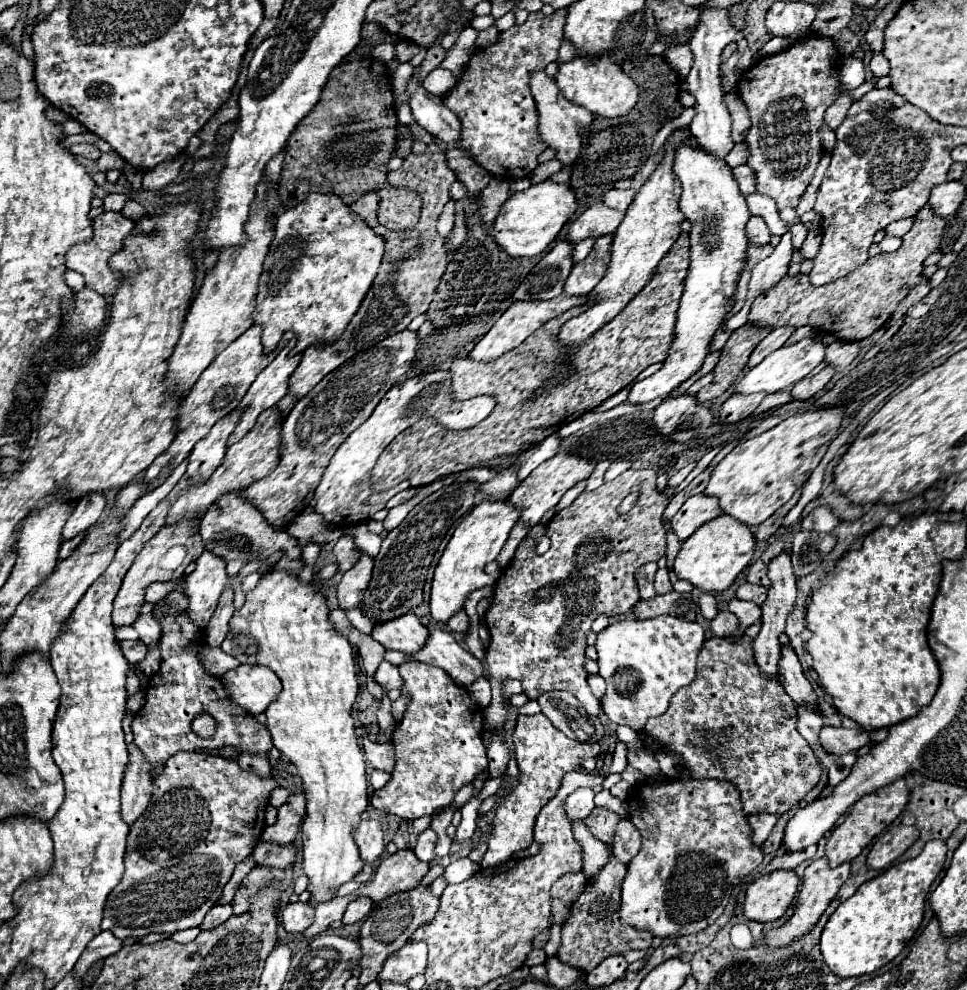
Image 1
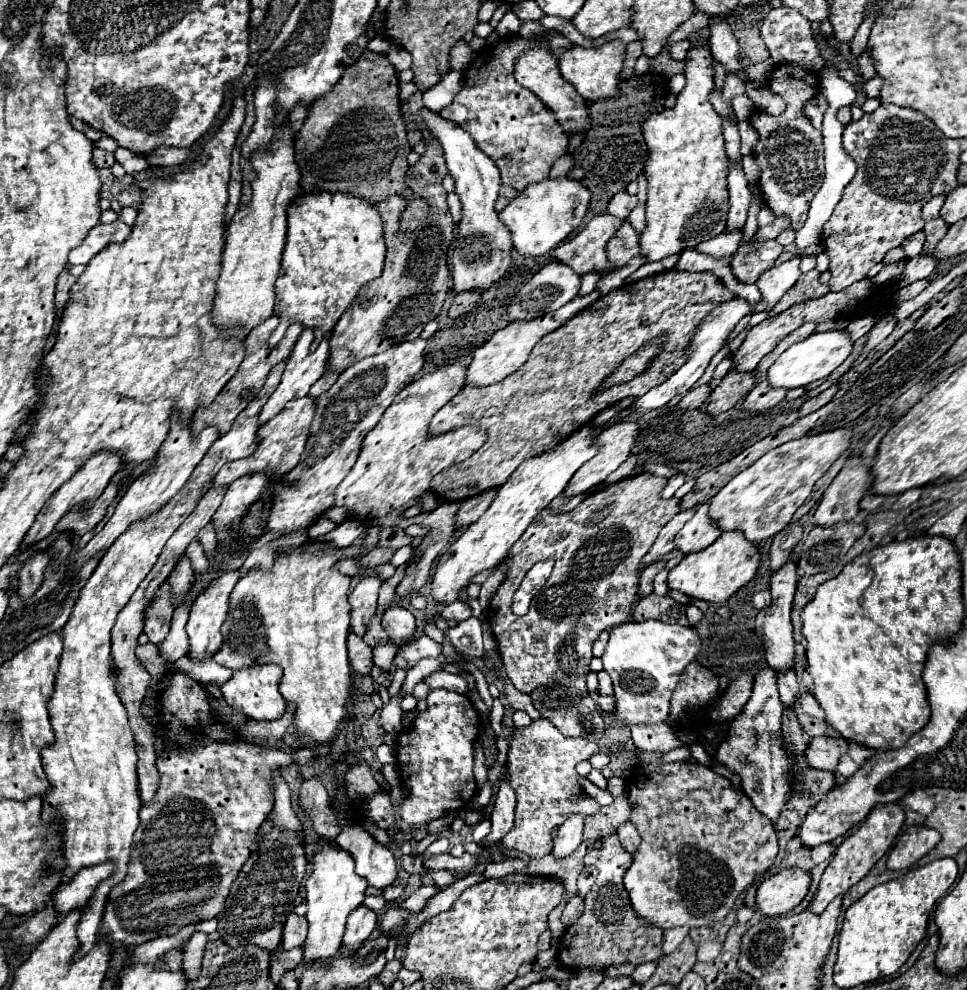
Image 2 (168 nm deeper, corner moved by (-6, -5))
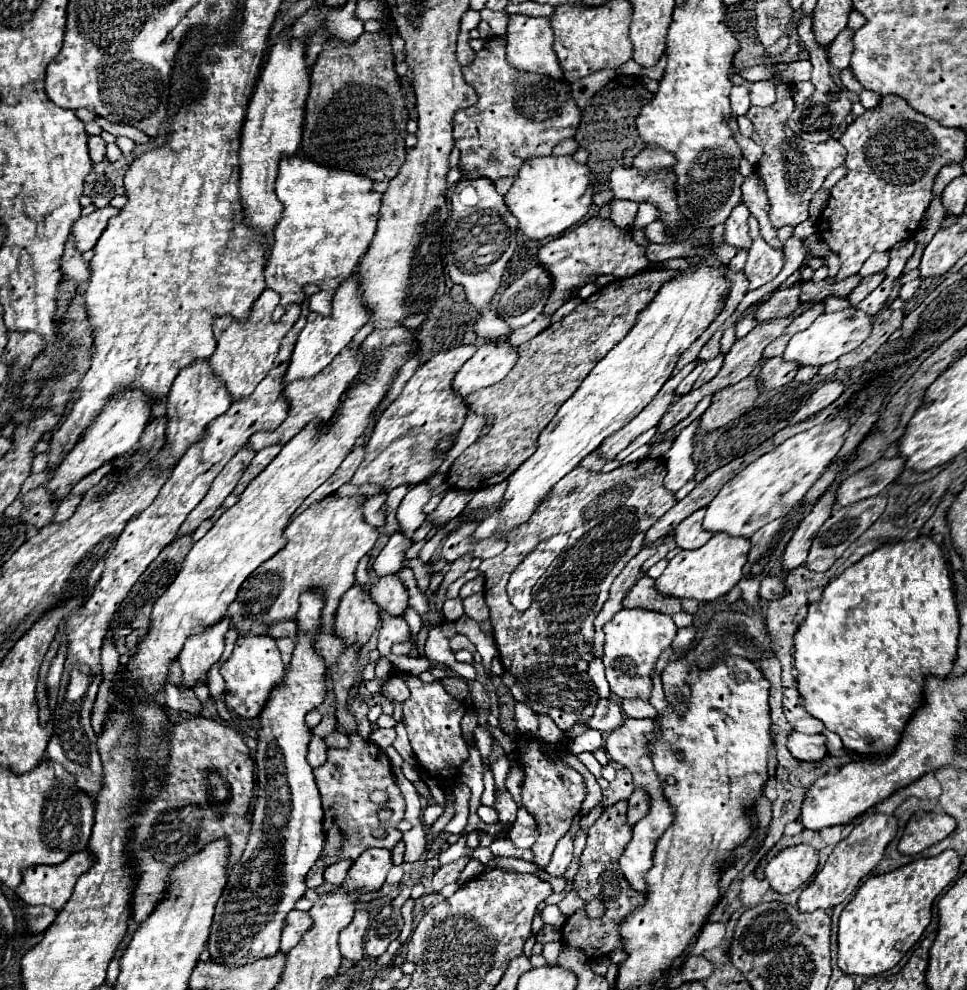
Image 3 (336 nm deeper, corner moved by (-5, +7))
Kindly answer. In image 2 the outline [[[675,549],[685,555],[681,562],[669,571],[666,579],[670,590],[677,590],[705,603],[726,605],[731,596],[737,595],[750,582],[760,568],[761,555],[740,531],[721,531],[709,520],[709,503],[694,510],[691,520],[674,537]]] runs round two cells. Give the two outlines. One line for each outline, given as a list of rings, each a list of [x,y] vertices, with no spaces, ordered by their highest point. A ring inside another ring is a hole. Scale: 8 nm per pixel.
[[[709,503],[701,504],[694,510],[691,520],[674,537],[674,546],[683,555],[703,552],[722,534],[709,520]]]
[[[722,531],[714,544],[703,552],[685,555],[681,562],[669,571],[666,579],[670,590],[677,590],[705,603],[726,605],[731,596],[737,595],[743,586],[750,582],[760,568],[761,555],[753,544],[740,531]]]

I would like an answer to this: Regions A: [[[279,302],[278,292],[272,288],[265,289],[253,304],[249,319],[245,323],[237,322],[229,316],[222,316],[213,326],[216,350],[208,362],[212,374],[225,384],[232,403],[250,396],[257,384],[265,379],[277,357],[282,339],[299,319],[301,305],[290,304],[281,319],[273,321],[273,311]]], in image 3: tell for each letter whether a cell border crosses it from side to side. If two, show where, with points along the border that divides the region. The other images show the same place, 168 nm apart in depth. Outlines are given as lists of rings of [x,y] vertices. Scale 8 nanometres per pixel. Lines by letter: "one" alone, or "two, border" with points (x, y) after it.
A: one

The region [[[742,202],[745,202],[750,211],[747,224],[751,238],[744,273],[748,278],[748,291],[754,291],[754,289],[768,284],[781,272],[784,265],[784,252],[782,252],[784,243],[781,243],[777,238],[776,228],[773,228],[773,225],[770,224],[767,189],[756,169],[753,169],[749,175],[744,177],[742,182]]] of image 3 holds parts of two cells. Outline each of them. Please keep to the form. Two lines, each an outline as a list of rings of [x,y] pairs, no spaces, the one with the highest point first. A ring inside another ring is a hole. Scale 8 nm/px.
[[[753,169],[749,175],[744,177],[742,182],[742,202],[745,202],[747,208],[749,208],[750,215],[757,218],[763,240],[775,249],[784,249],[784,243],[781,243],[777,238],[776,228],[773,228],[773,225],[770,224],[767,189],[756,169]]]
[[[749,215],[747,224],[751,246],[748,250],[744,273],[748,278],[748,291],[754,291],[778,276],[784,265],[784,252],[782,249],[771,247],[763,240],[759,222],[755,216]]]

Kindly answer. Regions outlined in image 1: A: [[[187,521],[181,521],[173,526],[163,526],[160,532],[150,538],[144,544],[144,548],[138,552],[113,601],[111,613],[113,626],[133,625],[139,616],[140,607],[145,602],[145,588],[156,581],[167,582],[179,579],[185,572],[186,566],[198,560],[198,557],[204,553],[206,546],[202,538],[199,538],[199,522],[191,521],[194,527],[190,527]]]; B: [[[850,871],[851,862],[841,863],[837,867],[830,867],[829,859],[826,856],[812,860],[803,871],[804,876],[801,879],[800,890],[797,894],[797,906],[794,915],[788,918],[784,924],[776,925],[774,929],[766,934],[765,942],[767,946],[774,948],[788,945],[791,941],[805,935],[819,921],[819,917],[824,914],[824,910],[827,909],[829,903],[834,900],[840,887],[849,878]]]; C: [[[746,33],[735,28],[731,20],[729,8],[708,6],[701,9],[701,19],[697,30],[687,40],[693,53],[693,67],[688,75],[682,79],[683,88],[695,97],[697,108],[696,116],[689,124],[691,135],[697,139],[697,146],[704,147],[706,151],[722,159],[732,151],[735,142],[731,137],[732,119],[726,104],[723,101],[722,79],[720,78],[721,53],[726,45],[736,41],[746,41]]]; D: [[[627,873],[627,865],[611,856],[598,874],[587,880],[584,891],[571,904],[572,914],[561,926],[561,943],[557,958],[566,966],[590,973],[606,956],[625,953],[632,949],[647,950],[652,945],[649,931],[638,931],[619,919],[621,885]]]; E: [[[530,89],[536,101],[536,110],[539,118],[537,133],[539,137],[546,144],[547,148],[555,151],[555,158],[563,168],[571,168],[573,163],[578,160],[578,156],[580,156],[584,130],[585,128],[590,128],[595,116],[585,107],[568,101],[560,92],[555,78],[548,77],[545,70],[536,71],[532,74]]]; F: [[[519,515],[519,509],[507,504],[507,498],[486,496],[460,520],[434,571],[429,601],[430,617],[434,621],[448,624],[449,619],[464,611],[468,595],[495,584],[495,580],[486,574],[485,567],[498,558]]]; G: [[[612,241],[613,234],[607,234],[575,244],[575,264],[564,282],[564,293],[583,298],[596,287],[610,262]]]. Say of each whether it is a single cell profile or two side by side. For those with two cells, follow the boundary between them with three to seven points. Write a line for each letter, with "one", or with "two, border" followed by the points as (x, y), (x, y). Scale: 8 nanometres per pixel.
A: one
B: one
C: one
D: one
E: one
F: one
G: two, border (596, 238), (587, 255), (575, 262)

